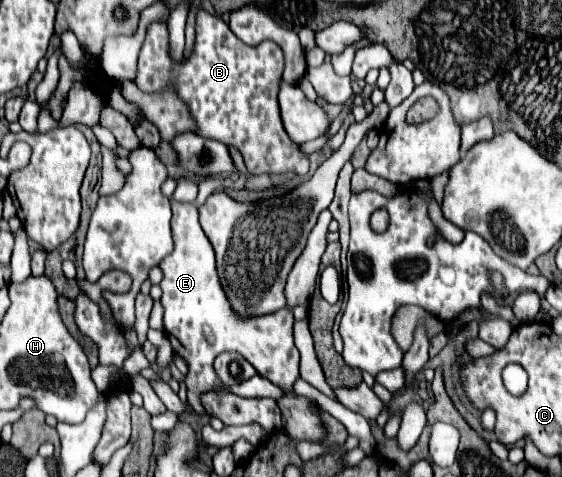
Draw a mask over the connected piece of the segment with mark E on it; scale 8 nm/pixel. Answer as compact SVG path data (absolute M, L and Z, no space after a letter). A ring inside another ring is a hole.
M171 198L171 208L175 250L159 264L163 272L161 304L165 310L163 326L171 340L171 346L175 354L185 358L189 364L189 374L185 376L185 384L189 388L189 406L201 414L203 406L199 402L199 396L213 390L215 386L223 386L215 378L213 360L225 350L241 352L243 356L247 356L247 362L261 374L229 388L233 394L239 394L243 398L283 398L281 390L291 390L293 382L299 378L299 350L293 342L294 317L287 308L251 318L235 312L217 276L215 252L199 224L197 206L183 204Z

